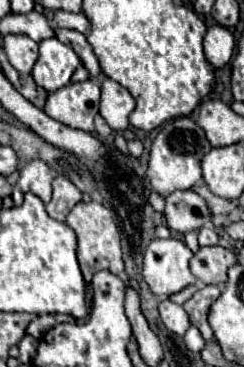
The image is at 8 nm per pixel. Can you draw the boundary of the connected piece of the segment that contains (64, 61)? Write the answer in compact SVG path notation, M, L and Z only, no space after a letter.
M48 38L40 42L40 56L32 68L32 78L44 90L56 92L70 82L78 66L80 58L70 46L62 44L58 38Z

